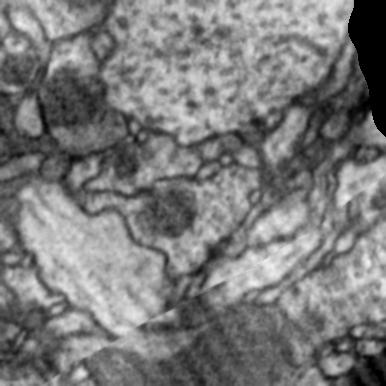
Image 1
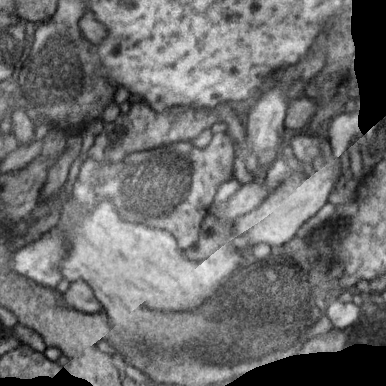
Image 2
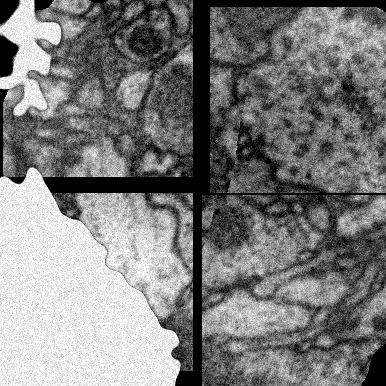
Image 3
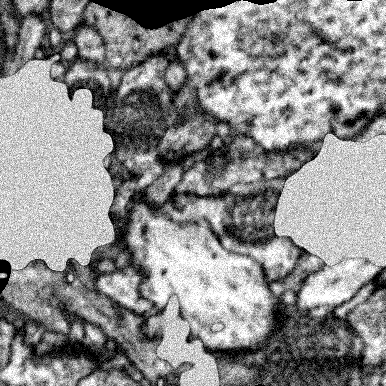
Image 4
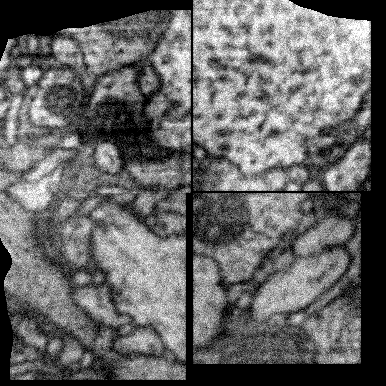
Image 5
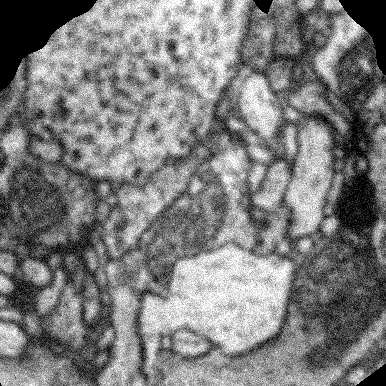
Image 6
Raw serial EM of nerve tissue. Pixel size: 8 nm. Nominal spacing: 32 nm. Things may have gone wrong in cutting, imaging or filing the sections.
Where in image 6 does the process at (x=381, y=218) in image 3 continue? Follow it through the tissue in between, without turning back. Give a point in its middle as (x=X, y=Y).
(x=259, y=107)

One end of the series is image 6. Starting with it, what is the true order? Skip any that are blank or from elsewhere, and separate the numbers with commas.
6, 2, 4, 5, 1, 3

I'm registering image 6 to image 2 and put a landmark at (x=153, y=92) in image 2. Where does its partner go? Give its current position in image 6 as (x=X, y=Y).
(x=129, y=172)

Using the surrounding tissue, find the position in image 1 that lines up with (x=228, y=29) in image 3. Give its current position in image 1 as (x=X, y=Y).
(x=57, y=5)

